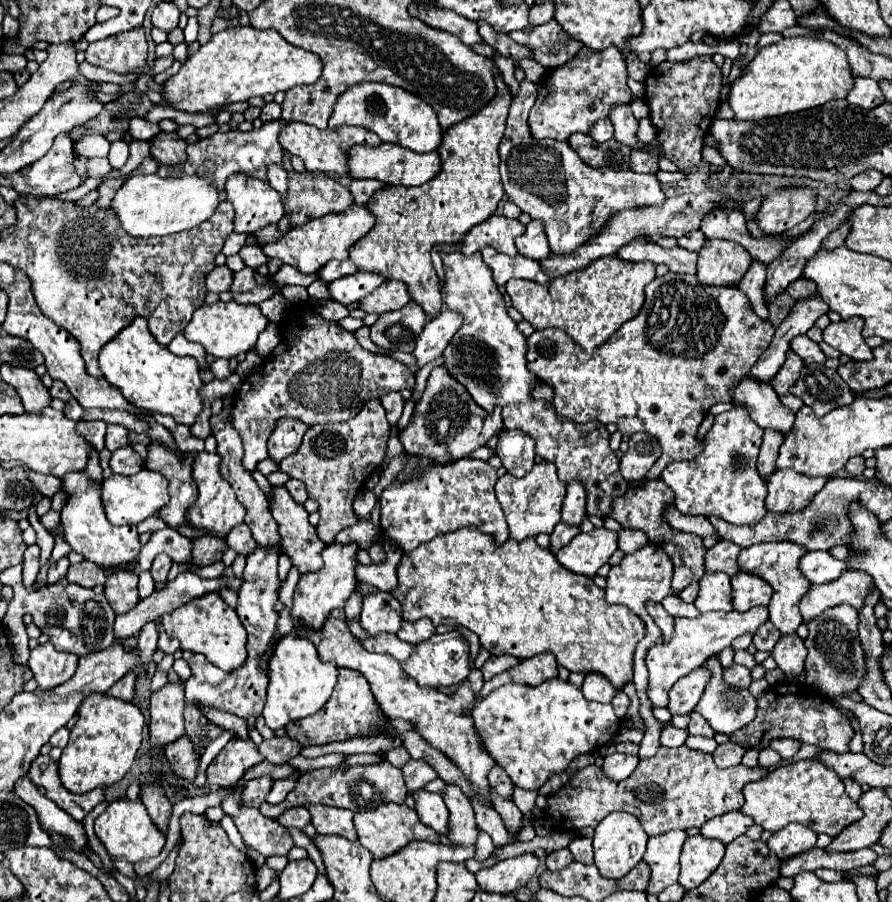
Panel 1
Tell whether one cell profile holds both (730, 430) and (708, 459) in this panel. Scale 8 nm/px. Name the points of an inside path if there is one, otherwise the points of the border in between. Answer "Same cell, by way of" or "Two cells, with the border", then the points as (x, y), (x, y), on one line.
Same cell, by way of (711, 460)

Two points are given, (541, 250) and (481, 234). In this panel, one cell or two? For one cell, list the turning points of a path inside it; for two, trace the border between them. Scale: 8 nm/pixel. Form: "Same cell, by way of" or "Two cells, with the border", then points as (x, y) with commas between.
Two cells, with the border (518, 253), (518, 250), (515, 246), (515, 240), (525, 233), (526, 226)

